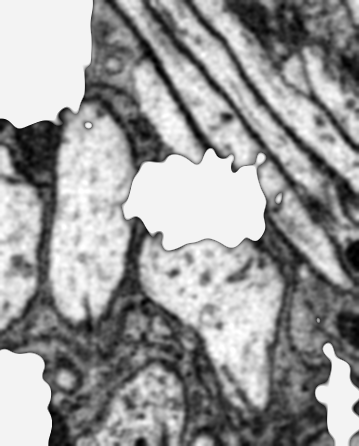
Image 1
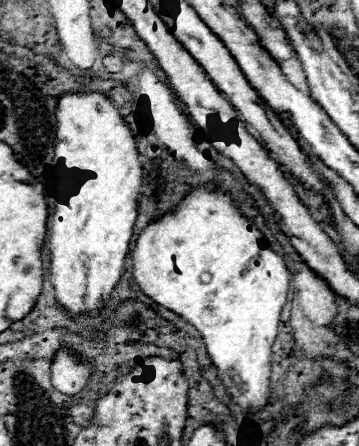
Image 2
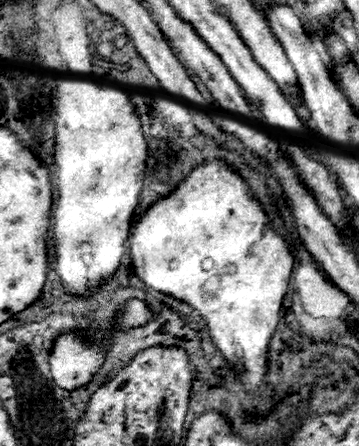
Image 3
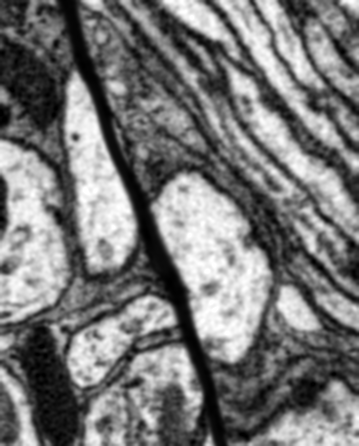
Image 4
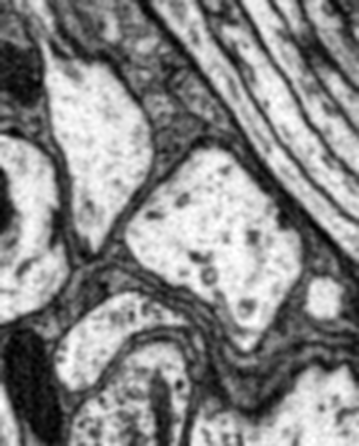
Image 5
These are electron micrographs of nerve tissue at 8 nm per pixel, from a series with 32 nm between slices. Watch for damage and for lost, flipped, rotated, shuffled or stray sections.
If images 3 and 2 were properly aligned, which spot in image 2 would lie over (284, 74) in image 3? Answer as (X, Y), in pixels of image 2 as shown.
(287, 56)

